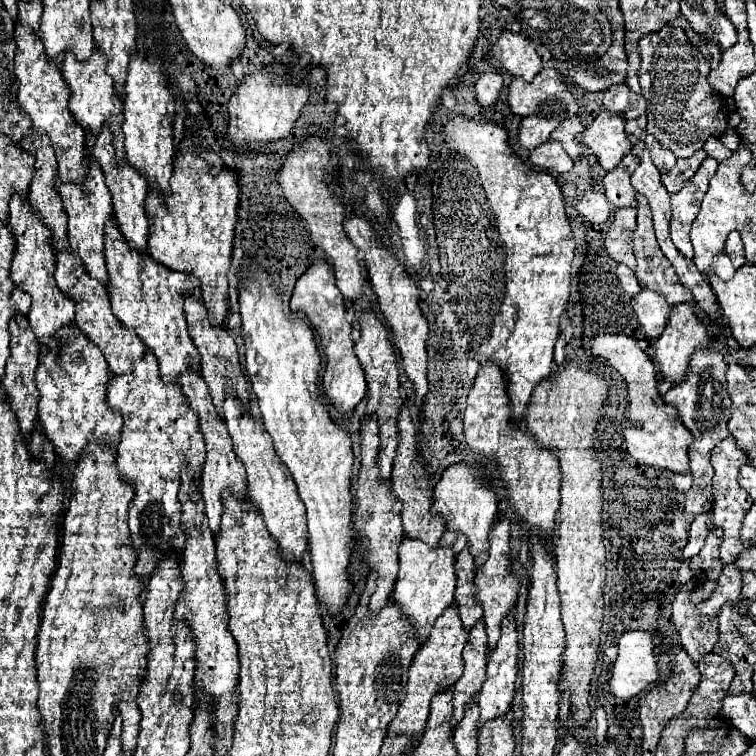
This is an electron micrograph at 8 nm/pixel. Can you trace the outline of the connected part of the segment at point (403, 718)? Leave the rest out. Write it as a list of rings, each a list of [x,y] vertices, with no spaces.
[[[454,603],[450,605],[450,609],[446,609],[434,623],[426,643],[422,643],[422,647],[416,651],[414,661],[410,665],[410,673],[408,673],[408,693],[406,699],[402,701],[398,715],[394,717],[394,721],[388,727],[388,733],[408,733],[412,735],[412,743],[414,747],[420,743],[420,737],[424,733],[426,721],[428,721],[428,713],[430,713],[430,699],[446,689],[452,687],[462,671],[464,671],[464,661],[462,661],[462,649],[468,643],[468,631],[462,631],[462,621],[458,619],[458,607],[454,607]]]

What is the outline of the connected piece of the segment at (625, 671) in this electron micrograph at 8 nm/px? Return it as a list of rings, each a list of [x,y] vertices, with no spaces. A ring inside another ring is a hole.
[[[626,631],[618,643],[618,659],[612,669],[610,691],[620,699],[640,695],[658,679],[656,651],[650,633]]]

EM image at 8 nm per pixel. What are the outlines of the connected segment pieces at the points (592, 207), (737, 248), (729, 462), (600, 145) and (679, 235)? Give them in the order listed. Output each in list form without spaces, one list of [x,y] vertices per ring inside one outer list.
[[[588,191],[582,201],[578,203],[578,211],[596,225],[602,225],[610,219],[612,215],[612,203],[606,199],[602,191]]]
[[[730,233],[728,235],[728,241],[726,241],[726,249],[724,251],[732,259],[734,269],[738,269],[738,267],[742,267],[746,263],[746,259],[744,259],[744,243],[740,239],[740,233]]]
[[[726,437],[722,439],[710,457],[710,463],[714,467],[714,479],[712,479],[712,487],[714,487],[714,507],[712,507],[712,517],[714,517],[714,525],[724,529],[724,541],[720,545],[720,561],[724,563],[734,563],[740,555],[742,549],[750,547],[750,543],[740,539],[740,529],[742,529],[742,519],[746,515],[746,511],[752,507],[752,499],[750,495],[746,495],[746,491],[738,485],[738,469],[746,463],[746,455],[744,451],[740,451],[736,447],[736,439],[734,437]]]
[[[602,111],[594,123],[578,137],[580,143],[586,143],[588,149],[598,157],[600,165],[610,171],[614,169],[624,155],[630,153],[632,145],[624,131],[624,119],[618,113]]]
[[[706,157],[698,173],[682,185],[682,189],[670,197],[672,203],[672,221],[670,221],[670,233],[672,241],[678,247],[678,251],[686,257],[692,259],[692,243],[690,243],[690,225],[696,219],[700,211],[702,197],[708,191],[708,183],[712,175],[718,169],[718,161],[712,157]]]

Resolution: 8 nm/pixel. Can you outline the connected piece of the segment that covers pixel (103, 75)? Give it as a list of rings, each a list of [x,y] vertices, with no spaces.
[[[92,49],[92,55],[86,63],[74,59],[74,55],[70,51],[64,53],[62,59],[62,75],[66,79],[66,83],[72,89],[72,97],[70,99],[70,111],[74,115],[74,119],[78,121],[78,125],[88,133],[88,135],[98,135],[102,125],[108,123],[114,135],[114,149],[118,159],[124,157],[124,133],[122,133],[122,123],[124,123],[124,115],[122,115],[122,99],[114,89],[114,81],[110,79],[110,75],[106,73],[106,59],[102,59],[102,55],[98,55],[98,49]]]

